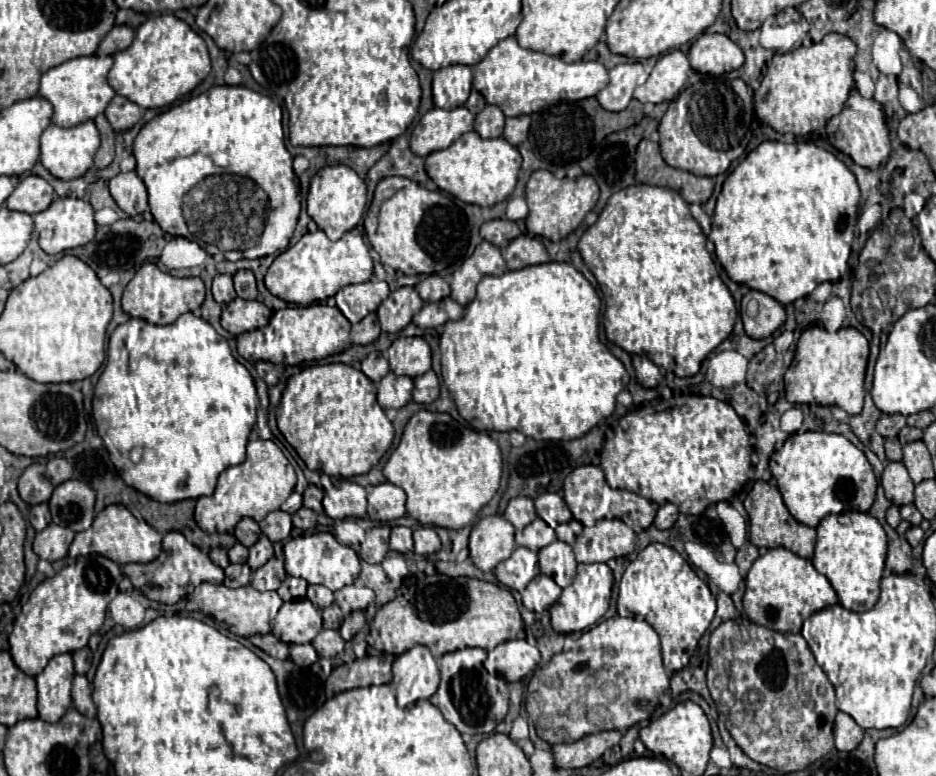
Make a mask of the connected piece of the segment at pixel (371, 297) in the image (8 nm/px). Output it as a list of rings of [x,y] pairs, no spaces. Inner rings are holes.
[[[368,280],[342,288],[334,298],[340,312],[352,322],[360,322],[366,314],[376,312],[380,302],[388,296],[388,284],[380,280]]]

